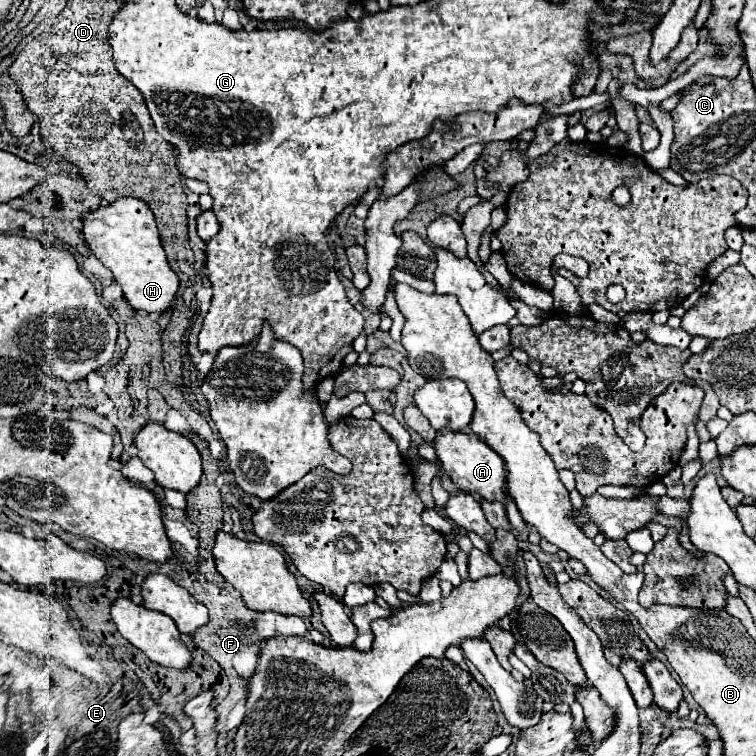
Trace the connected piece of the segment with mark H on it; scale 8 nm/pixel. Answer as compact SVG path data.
M124 196L114 204L90 212L84 218L82 232L92 254L114 274L114 280L122 286L124 296L134 310L160 316L174 306L180 280L168 264L154 214L144 200Z

